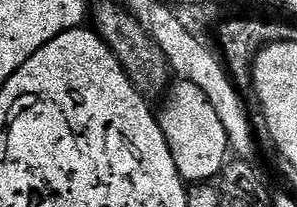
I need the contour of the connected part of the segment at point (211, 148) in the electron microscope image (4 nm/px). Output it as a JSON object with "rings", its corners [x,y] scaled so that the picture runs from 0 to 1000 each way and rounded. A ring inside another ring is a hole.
{"rings":[[[623,391],[589,396],[562,435],[539,512],[545,536],[539,517],[529,541],[532,599],[566,681],[579,778],[593,778],[593,816],[613,841],[616,870],[650,894],[744,850],[768,783],[761,729],[778,725],[774,667],[761,657],[754,604],[687,430]]]}

